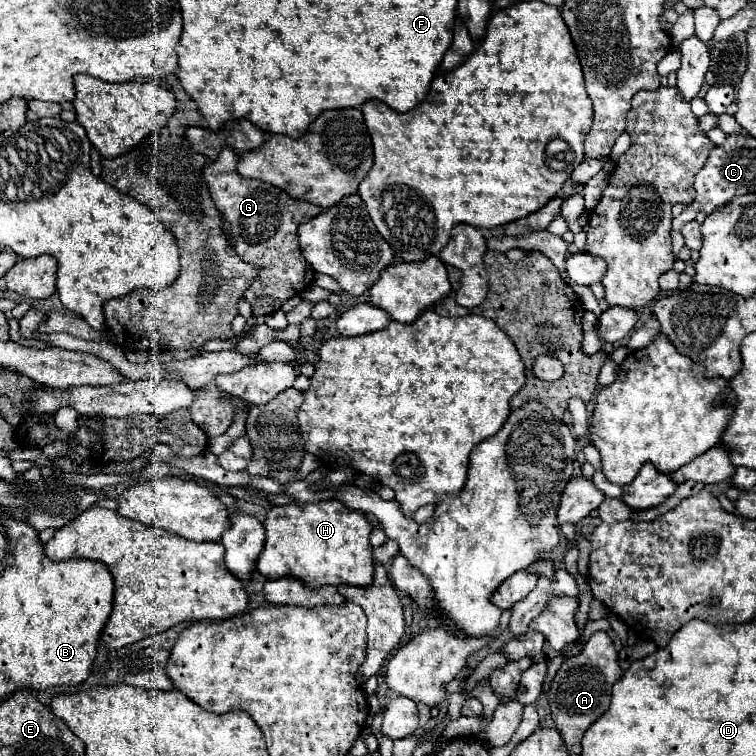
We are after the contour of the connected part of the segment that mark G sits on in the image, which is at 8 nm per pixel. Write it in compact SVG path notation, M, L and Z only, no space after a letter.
M224 147L216 161L204 169L210 197L222 217L222 231L228 243L236 249L238 257L252 267L262 267L258 279L250 283L244 299L252 305L254 315L270 315L282 307L282 303L294 295L300 295L314 283L314 269L306 263L298 249L298 225L314 219L320 209L308 201L296 201L278 191L274 185L266 185L254 179L242 179L236 171L236 151Z

